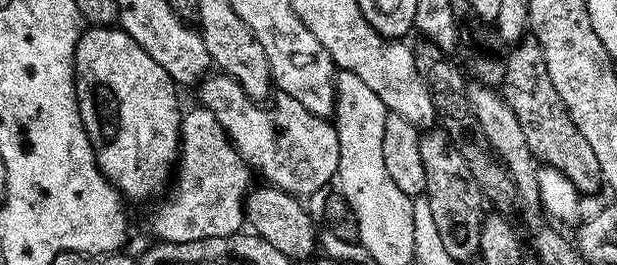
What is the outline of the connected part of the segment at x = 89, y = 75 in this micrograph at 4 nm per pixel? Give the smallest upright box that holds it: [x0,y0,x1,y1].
[74,26,183,200]

